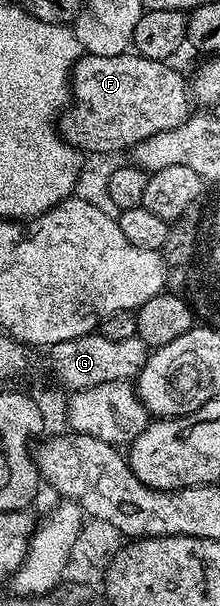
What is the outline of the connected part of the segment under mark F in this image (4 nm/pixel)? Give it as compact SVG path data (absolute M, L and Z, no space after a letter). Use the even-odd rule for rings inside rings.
M131 51L123 52L114 58L81 55L72 65L70 103L58 121L64 141L84 154L124 151L127 153L135 148L138 142L185 124L193 111L194 104L190 99L189 85L188 88L184 85L183 74L175 72L172 66L171 63L163 60L151 60Z

